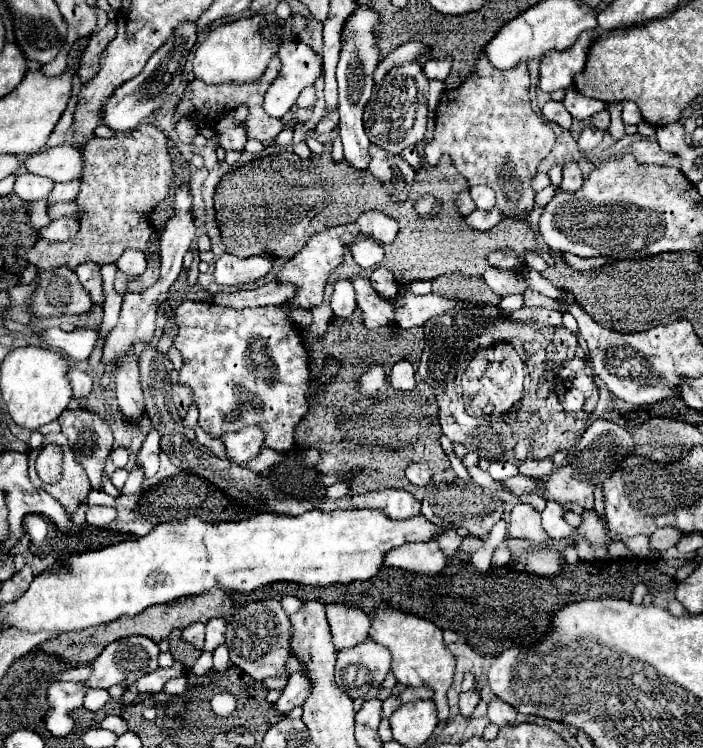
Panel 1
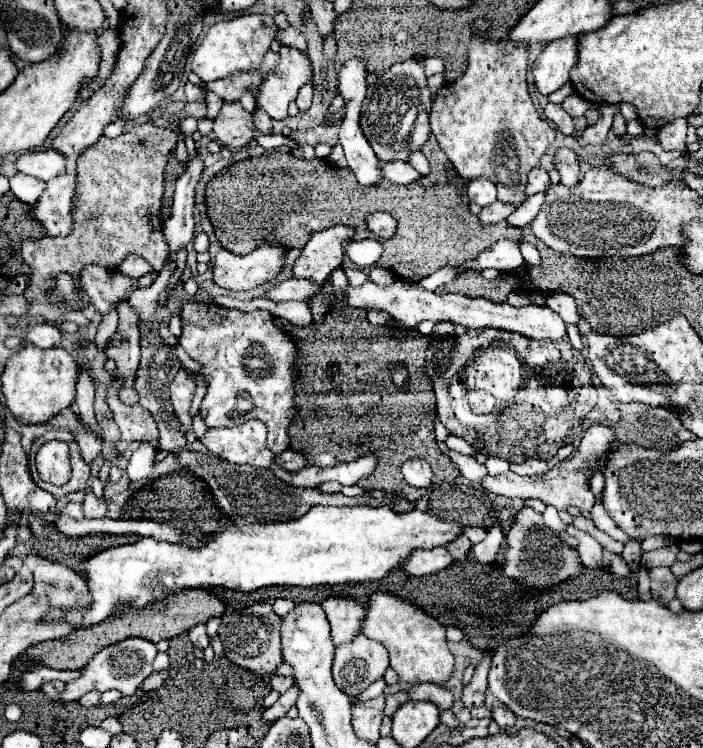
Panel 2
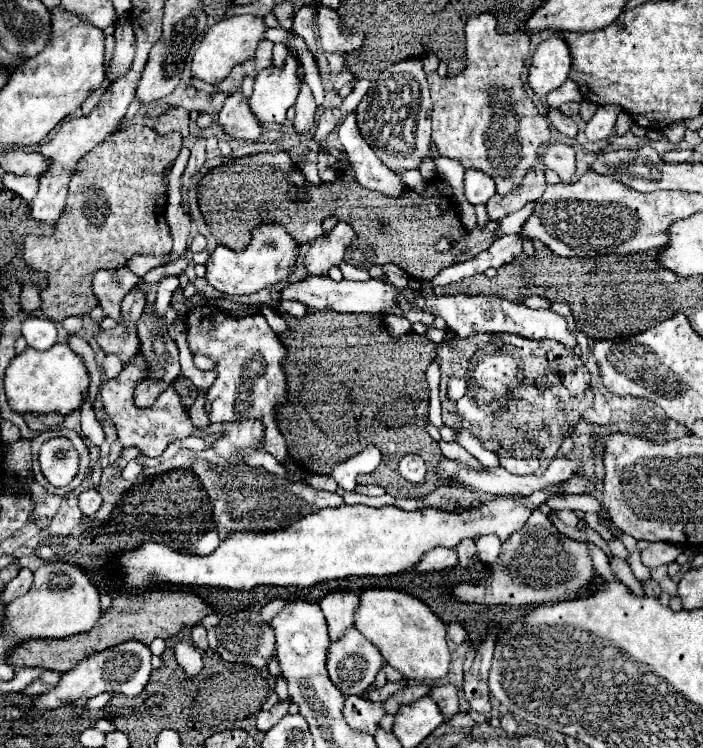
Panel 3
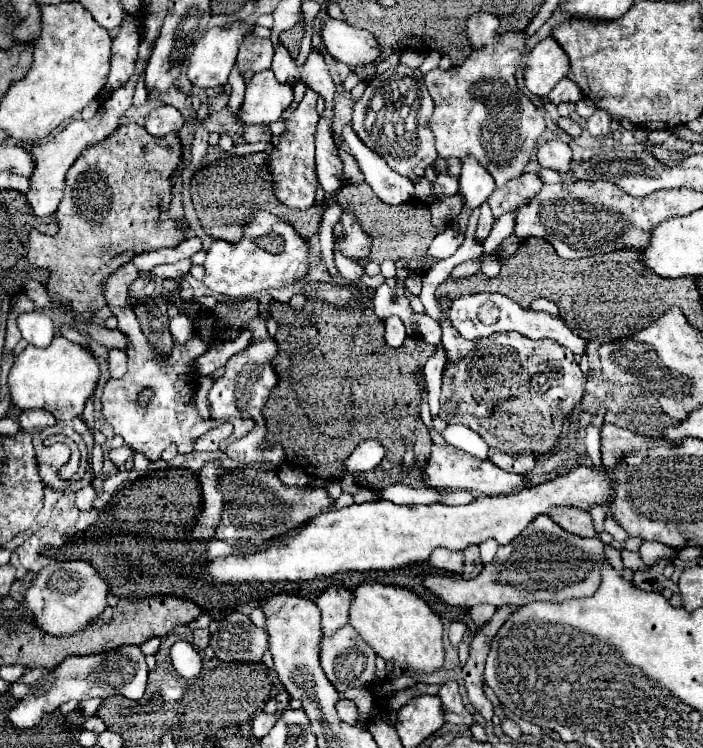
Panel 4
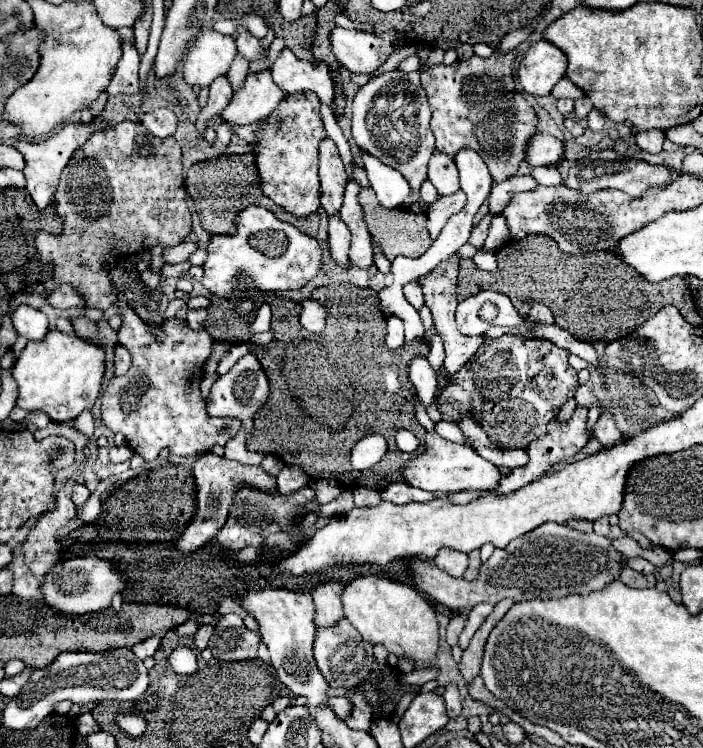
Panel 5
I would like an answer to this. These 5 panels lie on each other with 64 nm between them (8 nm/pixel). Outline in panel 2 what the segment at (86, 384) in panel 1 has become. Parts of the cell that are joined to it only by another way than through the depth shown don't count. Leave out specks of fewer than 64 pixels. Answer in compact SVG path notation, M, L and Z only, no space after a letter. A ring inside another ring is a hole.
M80 372L78 374L78 382L76 382L76 404L80 408L80 416L82 420L92 426L92 430L100 430L100 426L96 424L96 418L94 418L94 382L90 378L88 372Z

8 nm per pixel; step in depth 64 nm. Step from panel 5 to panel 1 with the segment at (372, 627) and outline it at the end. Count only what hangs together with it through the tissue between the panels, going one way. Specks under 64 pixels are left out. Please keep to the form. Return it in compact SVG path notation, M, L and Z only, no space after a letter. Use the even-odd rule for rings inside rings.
M380 606L374 612L374 622L370 626L370 638L380 642L392 652L392 674L402 686L428 686L432 688L434 704L438 708L438 720L448 720L448 688L454 680L454 656L442 642L442 630L428 620L408 616L400 610L392 610L388 606Z

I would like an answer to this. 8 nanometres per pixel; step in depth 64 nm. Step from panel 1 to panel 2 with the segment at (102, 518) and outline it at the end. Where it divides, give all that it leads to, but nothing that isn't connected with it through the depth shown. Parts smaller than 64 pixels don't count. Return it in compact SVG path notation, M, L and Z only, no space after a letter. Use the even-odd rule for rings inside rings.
M86 494L84 500L84 516L86 518L104 518L108 514L108 506L104 500L98 500L94 494Z

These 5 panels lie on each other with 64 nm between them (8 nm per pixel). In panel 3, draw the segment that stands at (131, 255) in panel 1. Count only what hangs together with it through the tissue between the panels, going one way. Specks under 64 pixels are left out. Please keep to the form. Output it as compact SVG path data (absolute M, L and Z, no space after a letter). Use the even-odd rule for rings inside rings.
M134 256L134 258L130 258L130 260L126 262L126 266L128 266L138 278L142 278L142 276L144 276L146 272L150 272L152 268L164 264L164 260L166 260L166 256Z

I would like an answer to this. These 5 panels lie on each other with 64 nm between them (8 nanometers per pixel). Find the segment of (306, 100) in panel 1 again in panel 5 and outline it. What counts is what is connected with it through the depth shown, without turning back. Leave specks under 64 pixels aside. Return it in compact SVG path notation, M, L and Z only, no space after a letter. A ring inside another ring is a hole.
M314 92L290 94L256 134L256 164L264 194L294 216L308 216L320 208L318 142L326 136Z

